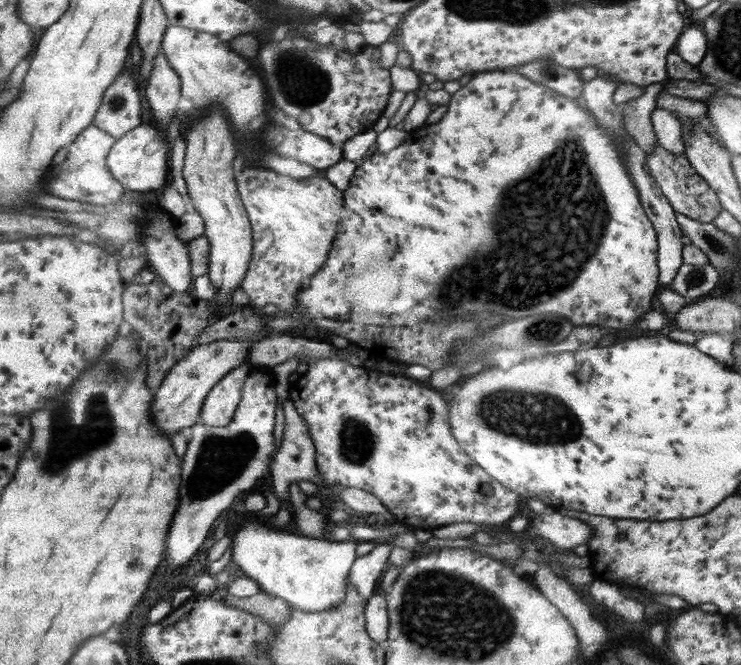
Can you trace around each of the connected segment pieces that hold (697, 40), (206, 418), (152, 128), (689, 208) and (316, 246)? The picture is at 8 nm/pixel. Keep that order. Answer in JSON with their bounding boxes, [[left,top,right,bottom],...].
[[674,23,708,67],[199,362,253,427],[106,124,171,190],[646,142,724,223],[235,164,343,312]]

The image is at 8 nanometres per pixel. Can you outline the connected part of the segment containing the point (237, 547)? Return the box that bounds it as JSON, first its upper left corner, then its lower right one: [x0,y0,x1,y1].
[231,513,357,612]

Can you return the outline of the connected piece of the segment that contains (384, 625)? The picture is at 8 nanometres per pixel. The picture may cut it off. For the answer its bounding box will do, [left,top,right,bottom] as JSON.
[365,590,389,644]

